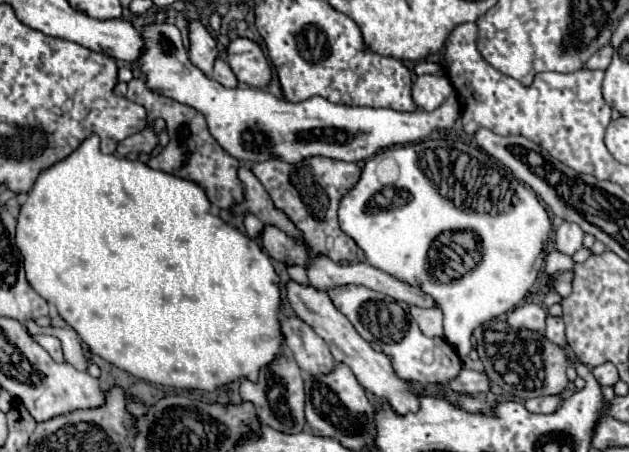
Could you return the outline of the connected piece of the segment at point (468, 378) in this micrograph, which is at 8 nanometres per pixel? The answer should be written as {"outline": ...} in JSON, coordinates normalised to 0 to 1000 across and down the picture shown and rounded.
{"outline":[[[734,816],[731,830],[725,838],[715,843],[715,856],[725,869],[744,869],[744,874],[760,874],[760,869],[773,869],[779,865],[779,843],[769,825],[750,821],[750,816]]]}

